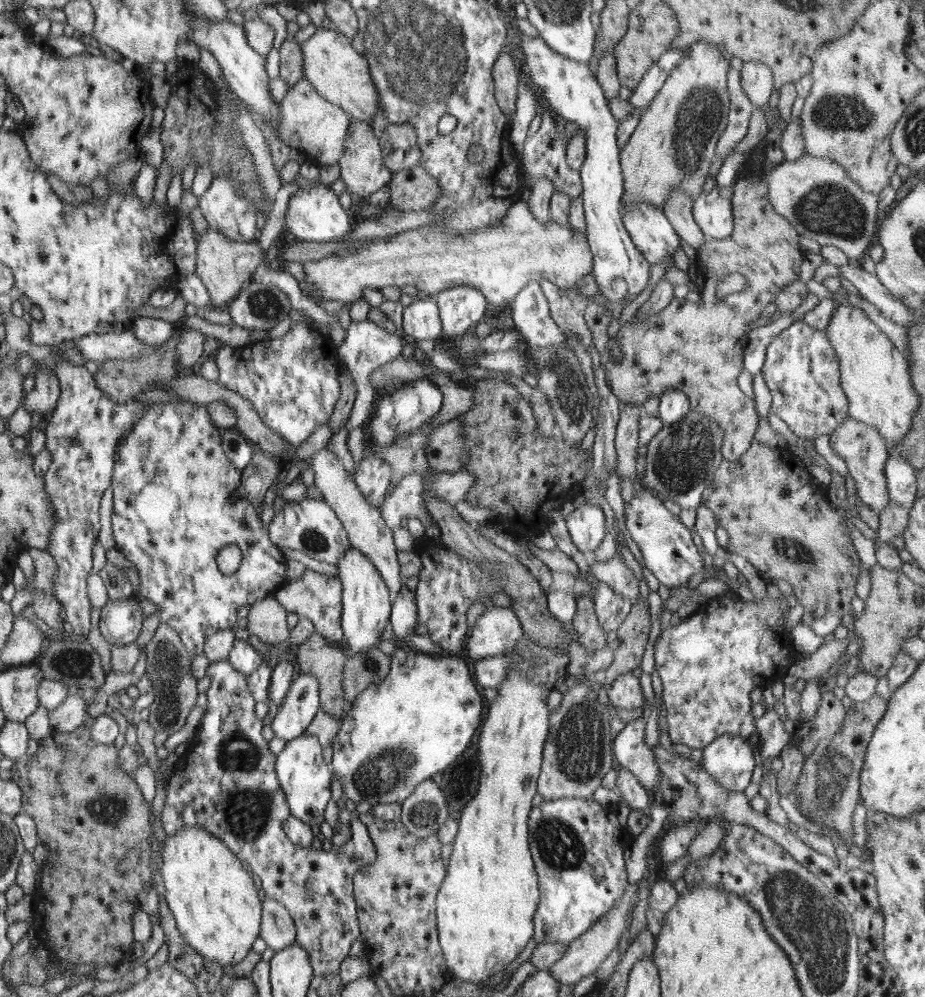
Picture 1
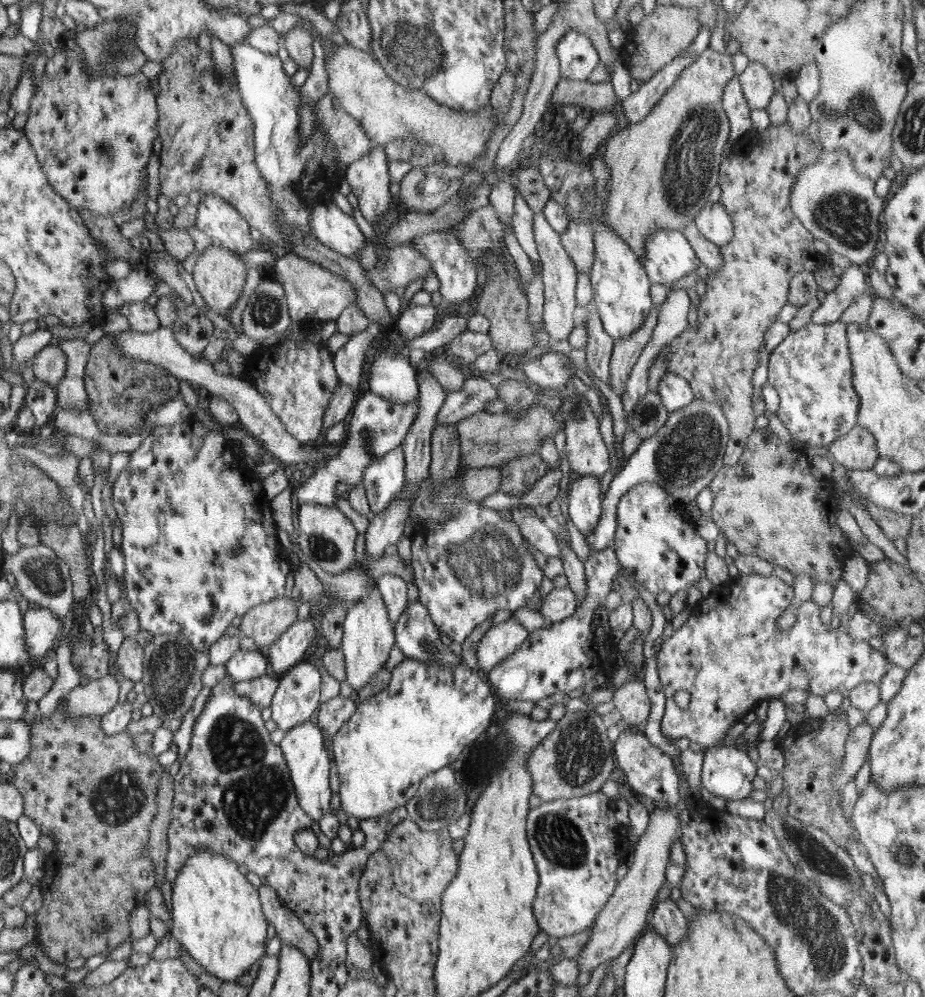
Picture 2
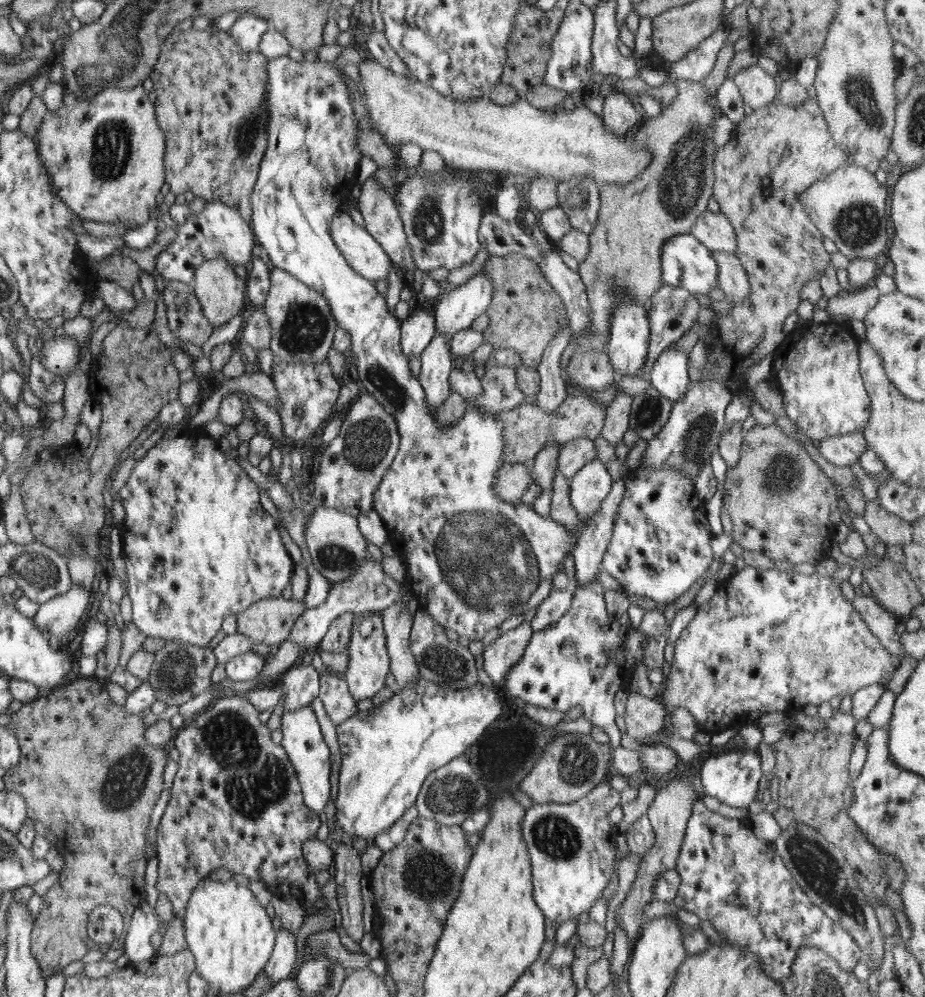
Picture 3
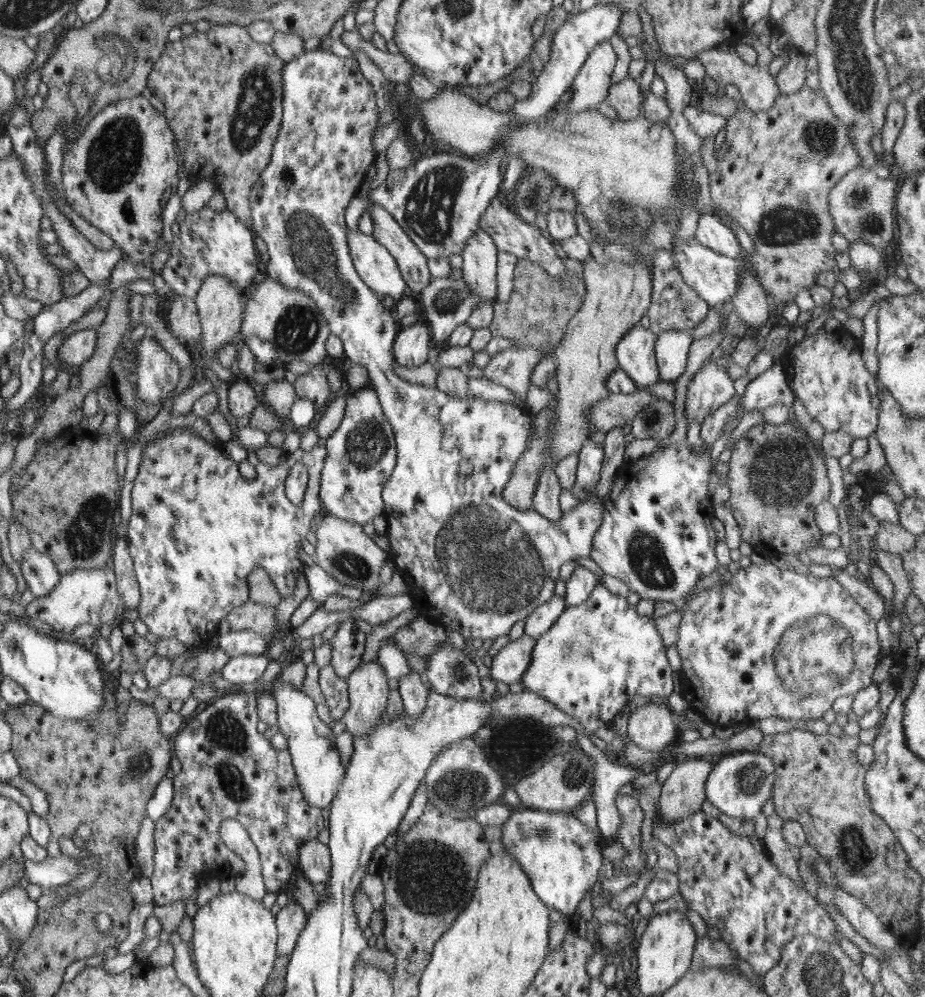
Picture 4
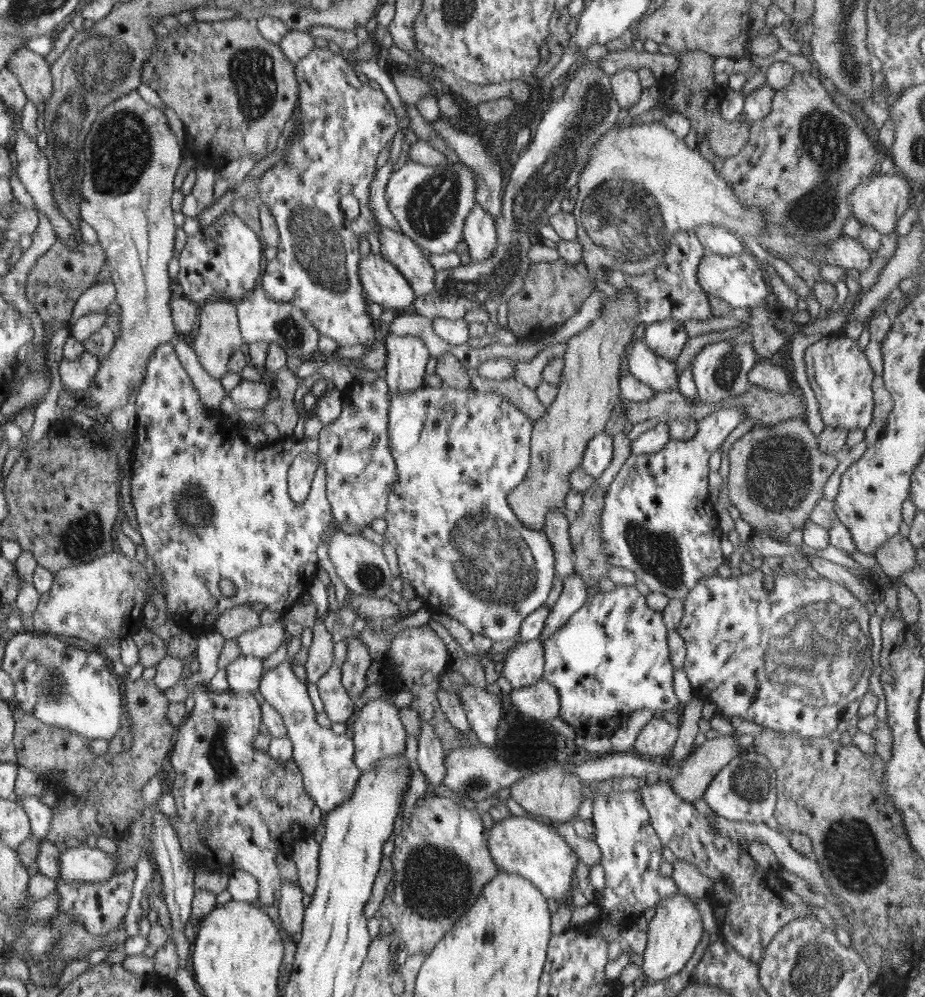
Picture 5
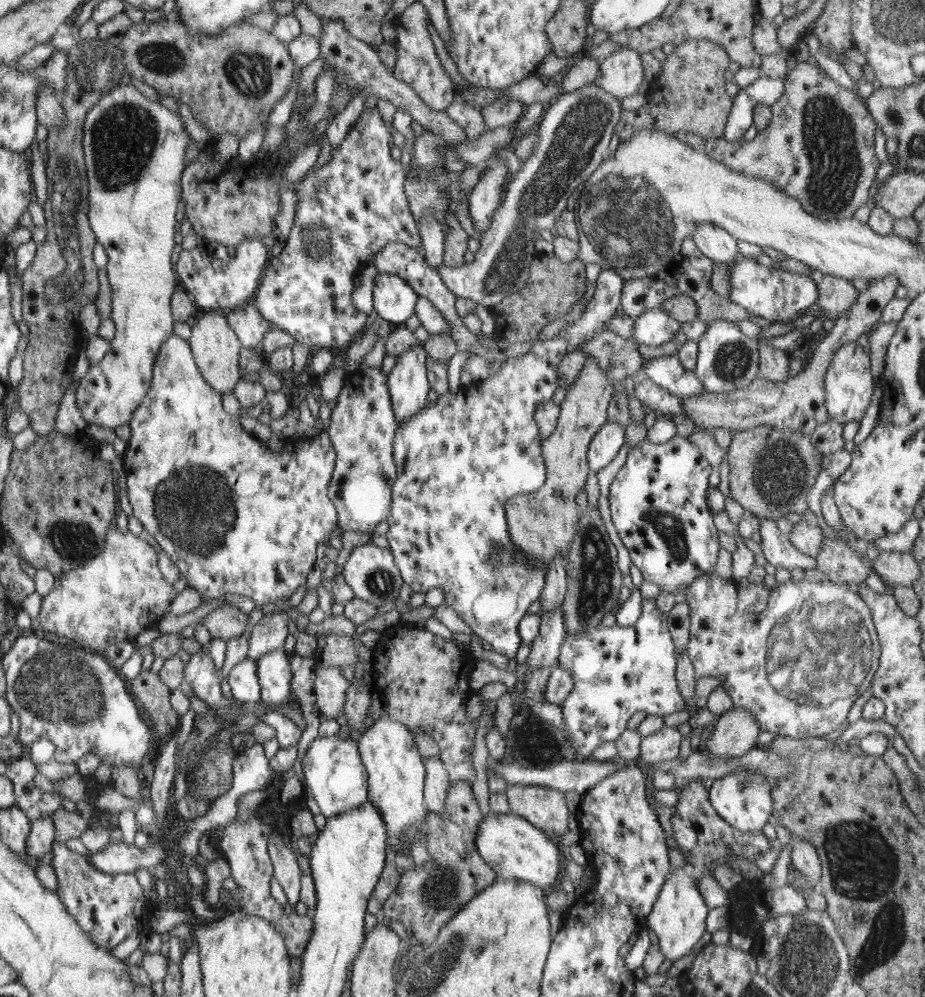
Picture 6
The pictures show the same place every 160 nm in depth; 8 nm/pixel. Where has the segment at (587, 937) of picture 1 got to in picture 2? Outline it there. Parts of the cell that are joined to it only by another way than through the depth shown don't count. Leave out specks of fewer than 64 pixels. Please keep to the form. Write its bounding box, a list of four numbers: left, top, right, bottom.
[579,805,679,972]

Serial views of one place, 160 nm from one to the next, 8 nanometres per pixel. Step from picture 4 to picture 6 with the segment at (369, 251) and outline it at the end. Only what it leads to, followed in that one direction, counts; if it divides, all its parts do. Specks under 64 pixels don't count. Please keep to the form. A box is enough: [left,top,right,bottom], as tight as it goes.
[373,274,417,327]

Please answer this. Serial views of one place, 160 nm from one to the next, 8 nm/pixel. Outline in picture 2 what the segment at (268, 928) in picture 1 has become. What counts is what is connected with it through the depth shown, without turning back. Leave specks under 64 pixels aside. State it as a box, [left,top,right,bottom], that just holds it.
[260,885,320,962]

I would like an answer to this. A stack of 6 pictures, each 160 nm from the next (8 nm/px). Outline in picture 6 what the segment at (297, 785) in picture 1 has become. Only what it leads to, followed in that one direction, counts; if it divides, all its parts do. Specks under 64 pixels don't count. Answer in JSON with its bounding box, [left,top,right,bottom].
[257,649,368,819]

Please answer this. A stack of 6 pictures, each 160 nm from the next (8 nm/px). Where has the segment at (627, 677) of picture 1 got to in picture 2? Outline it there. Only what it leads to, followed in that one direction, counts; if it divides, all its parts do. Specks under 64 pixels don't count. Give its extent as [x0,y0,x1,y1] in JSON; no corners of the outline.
[612,680,650,726]

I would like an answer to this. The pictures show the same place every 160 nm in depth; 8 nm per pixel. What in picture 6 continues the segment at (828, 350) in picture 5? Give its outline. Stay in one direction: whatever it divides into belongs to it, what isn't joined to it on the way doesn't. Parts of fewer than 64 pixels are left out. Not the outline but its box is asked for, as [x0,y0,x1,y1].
[824,342,874,423]

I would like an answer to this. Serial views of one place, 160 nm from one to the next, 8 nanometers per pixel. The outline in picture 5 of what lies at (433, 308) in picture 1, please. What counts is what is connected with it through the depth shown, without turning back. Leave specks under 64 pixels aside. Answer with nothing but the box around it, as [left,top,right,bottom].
[381,333,428,394]

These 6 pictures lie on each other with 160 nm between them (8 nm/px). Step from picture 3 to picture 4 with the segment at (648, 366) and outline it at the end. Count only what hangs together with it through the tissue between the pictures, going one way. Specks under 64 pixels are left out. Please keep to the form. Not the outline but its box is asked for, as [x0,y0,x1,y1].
[647,249,711,334]

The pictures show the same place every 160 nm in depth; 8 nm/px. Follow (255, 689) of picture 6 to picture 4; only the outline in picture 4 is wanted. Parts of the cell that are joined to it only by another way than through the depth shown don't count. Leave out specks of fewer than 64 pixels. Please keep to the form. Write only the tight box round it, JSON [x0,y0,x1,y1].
[221,654,268,684]

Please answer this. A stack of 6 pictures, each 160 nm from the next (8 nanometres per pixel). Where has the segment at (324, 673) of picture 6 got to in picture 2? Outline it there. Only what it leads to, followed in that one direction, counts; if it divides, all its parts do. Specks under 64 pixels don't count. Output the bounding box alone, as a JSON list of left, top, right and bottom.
[316,695,356,742]

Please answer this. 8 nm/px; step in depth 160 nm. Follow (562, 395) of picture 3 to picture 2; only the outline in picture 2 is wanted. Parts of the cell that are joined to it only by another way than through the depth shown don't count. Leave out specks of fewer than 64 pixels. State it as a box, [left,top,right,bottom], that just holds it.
[533,213,577,342]

